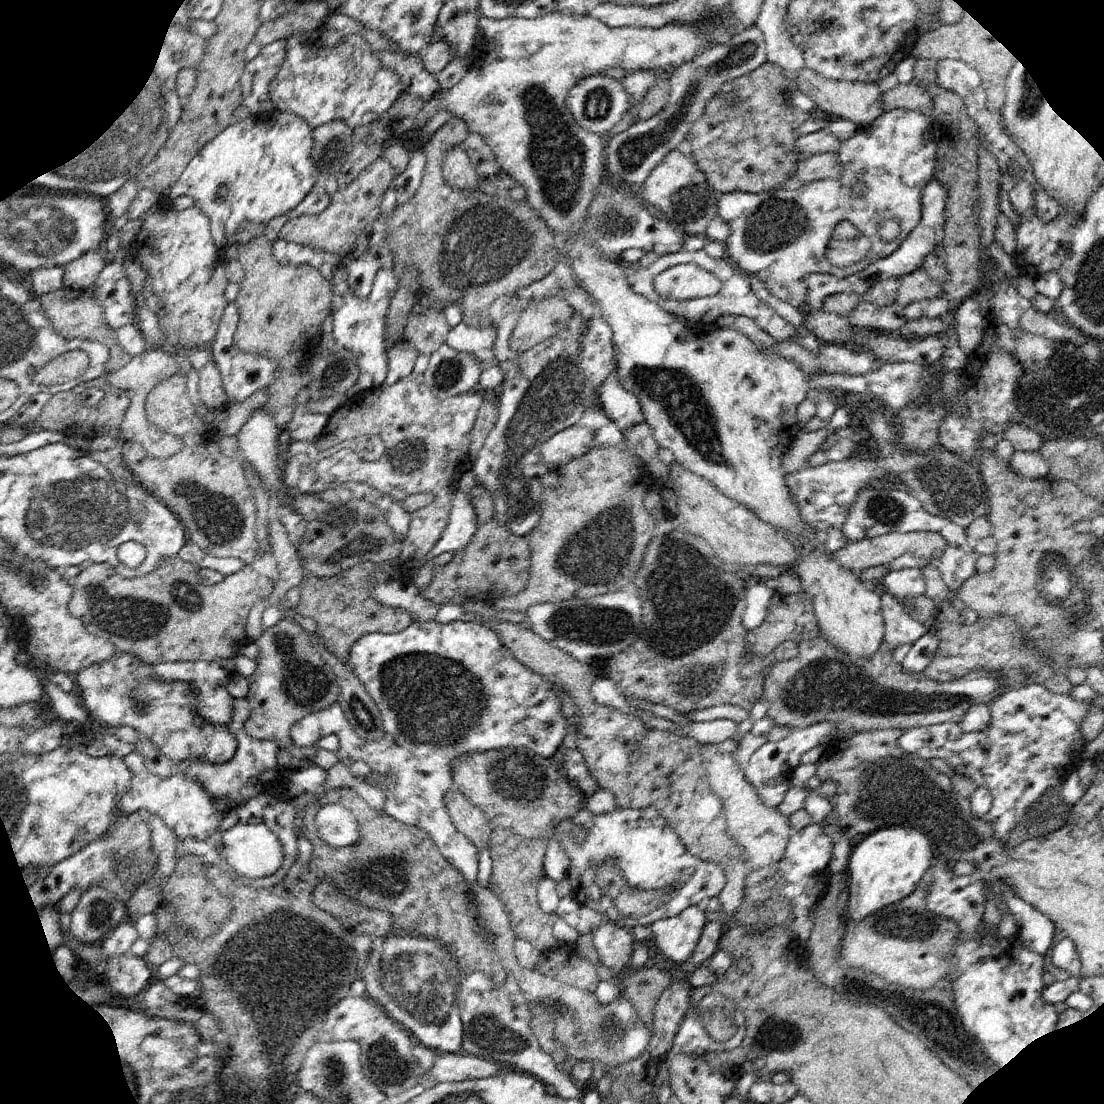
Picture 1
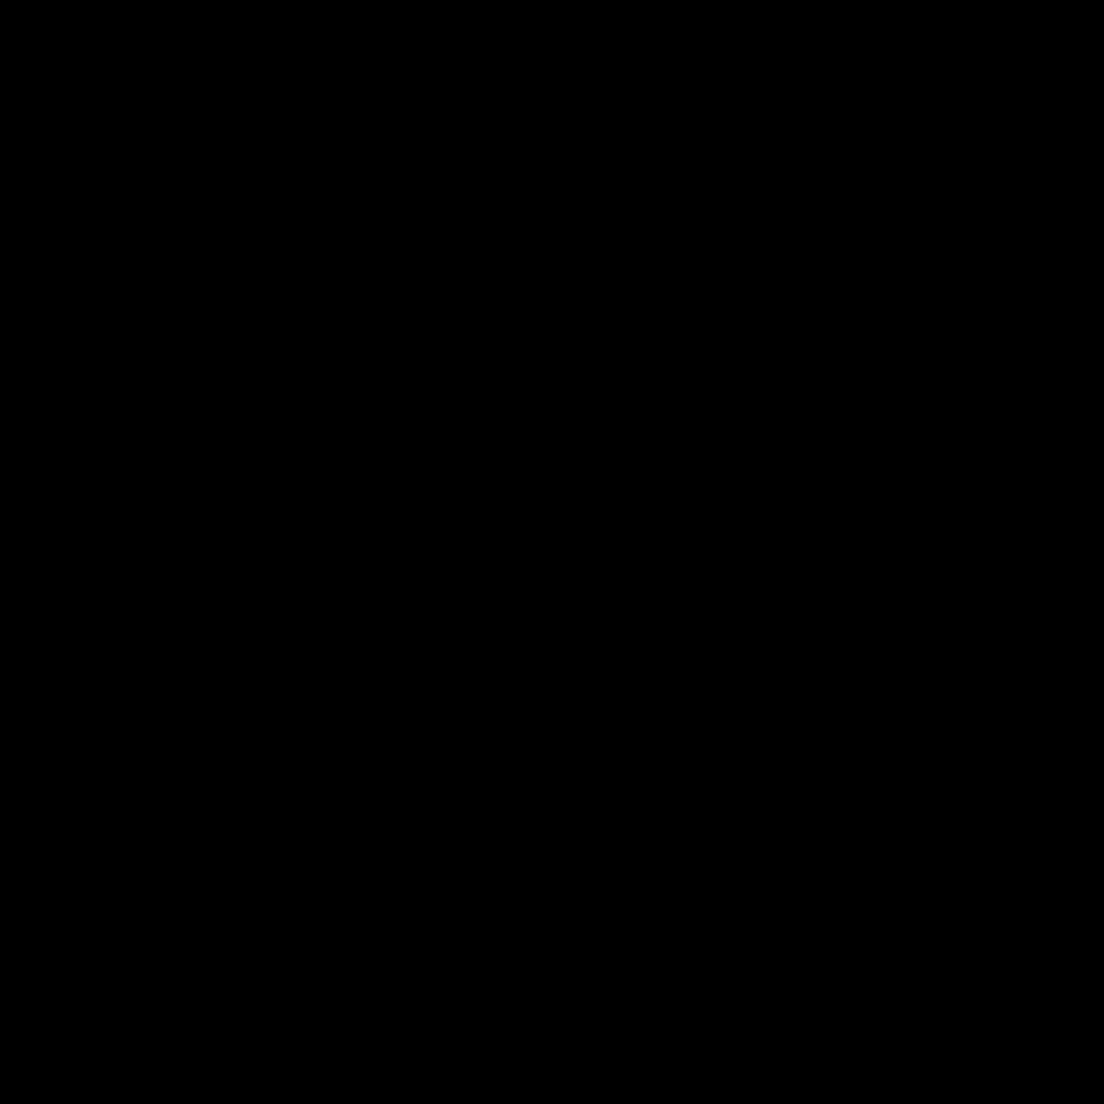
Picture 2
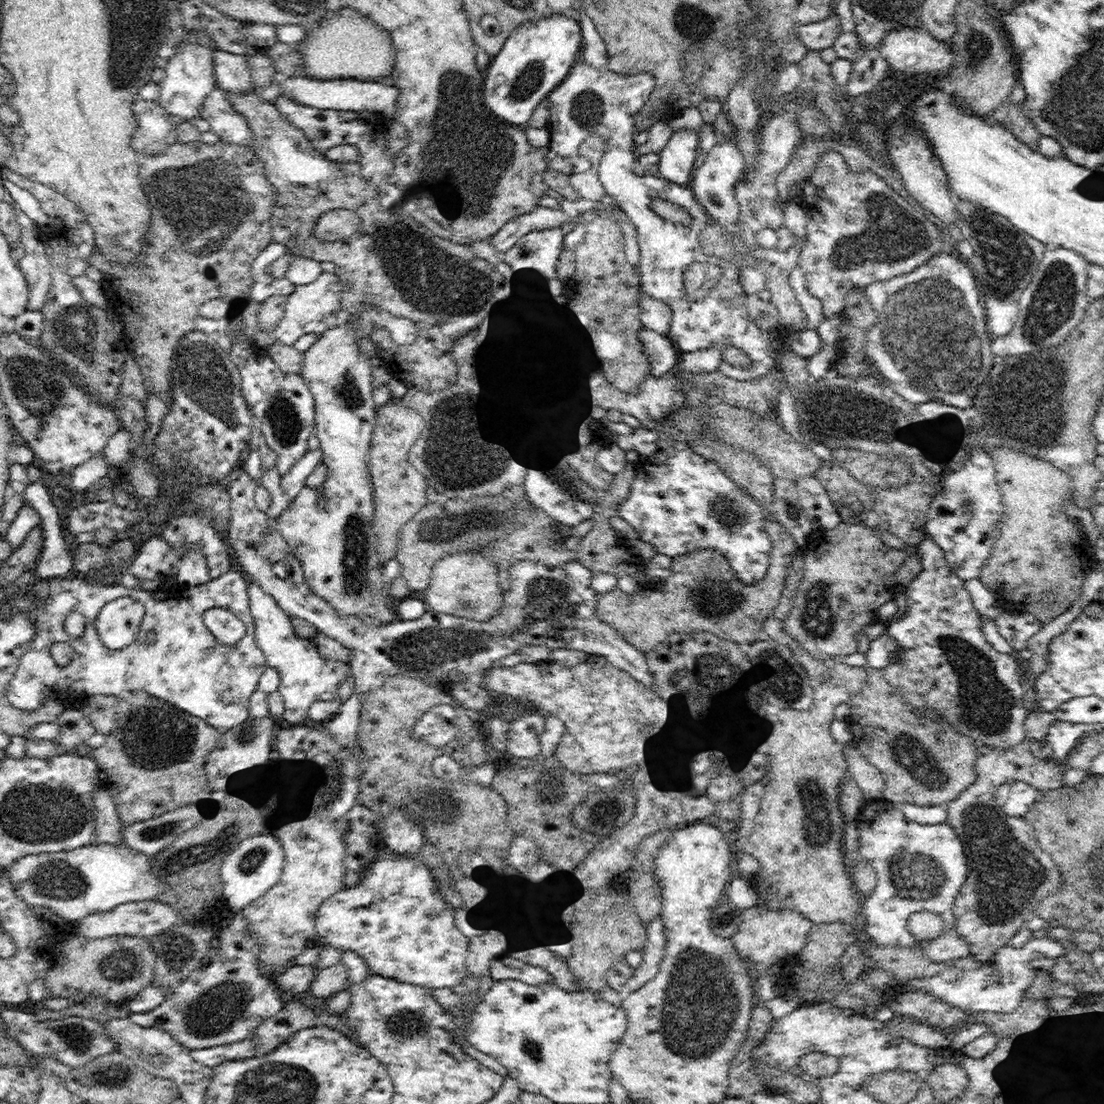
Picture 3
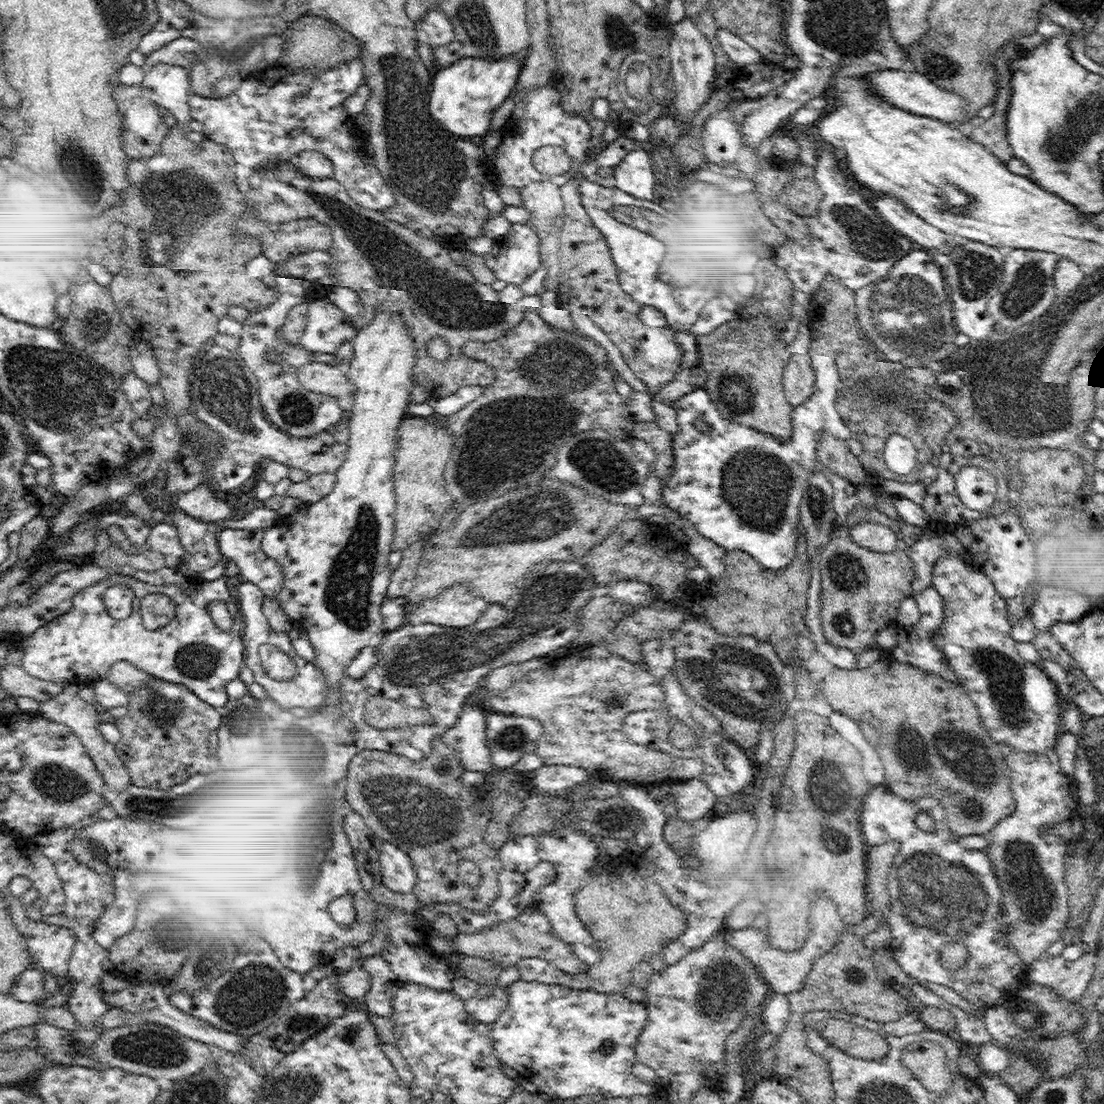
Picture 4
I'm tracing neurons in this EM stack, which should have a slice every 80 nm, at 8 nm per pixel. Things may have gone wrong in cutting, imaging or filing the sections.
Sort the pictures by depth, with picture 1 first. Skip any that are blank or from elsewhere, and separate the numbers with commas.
1, 4, 3

